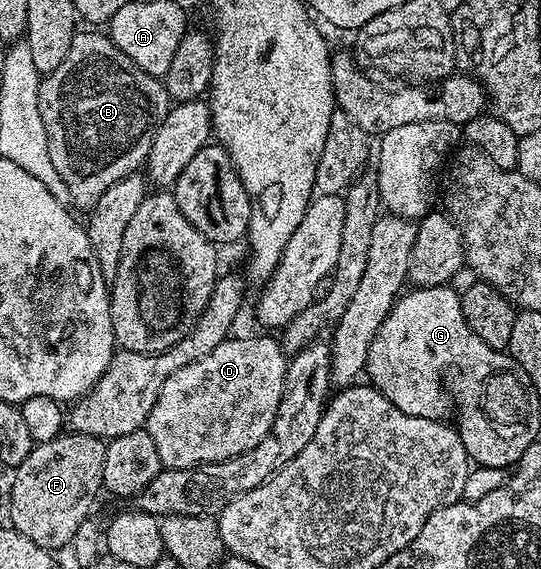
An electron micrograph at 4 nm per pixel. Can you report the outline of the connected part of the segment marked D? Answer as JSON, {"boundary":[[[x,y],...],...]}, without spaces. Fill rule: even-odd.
{"boundary":[[[231,336],[224,339],[220,344],[216,344],[216,348],[212,348],[212,352],[208,352],[208,356],[204,356],[192,364],[184,364],[184,368],[180,368],[180,372],[172,372],[172,376],[168,376],[168,380],[164,380],[164,388],[160,388],[160,396],[156,396],[156,404],[152,404],[152,412],[148,412],[148,420],[144,427],[148,436],[152,436],[152,440],[156,444],[156,452],[160,452],[163,467],[168,470],[202,468],[211,462],[223,462],[256,448],[256,444],[260,444],[260,440],[264,440],[264,436],[268,436],[268,432],[278,415],[280,400],[284,396],[287,361],[287,355],[284,353],[281,341],[277,337],[237,338],[237,336]]]}

